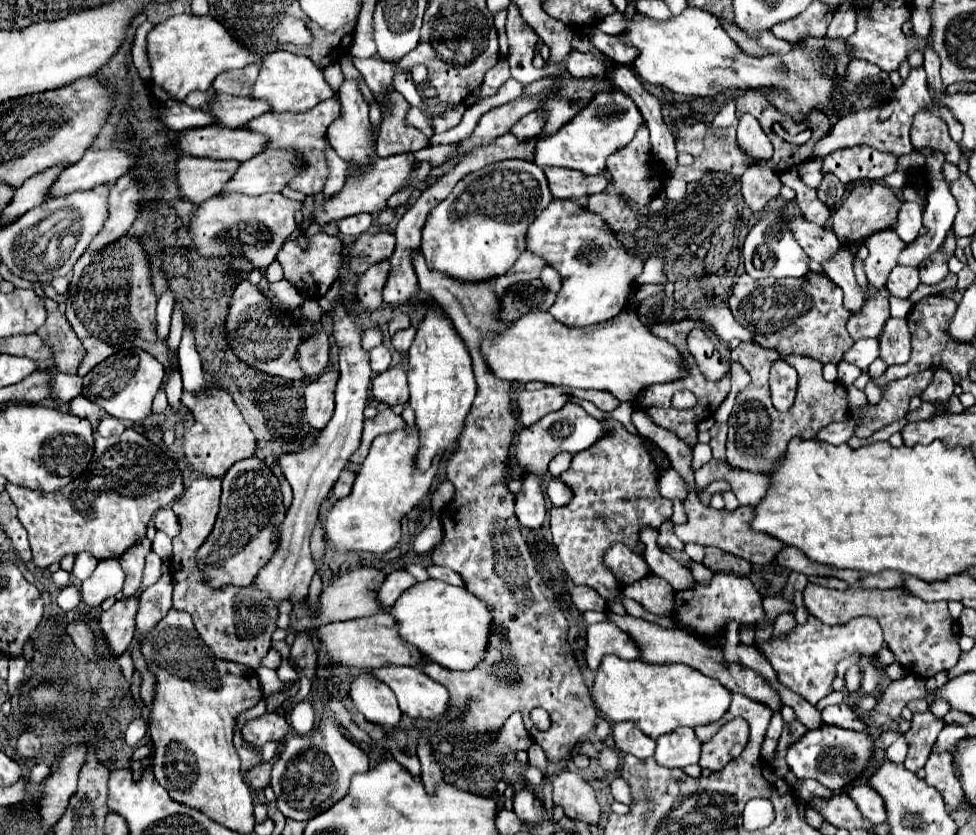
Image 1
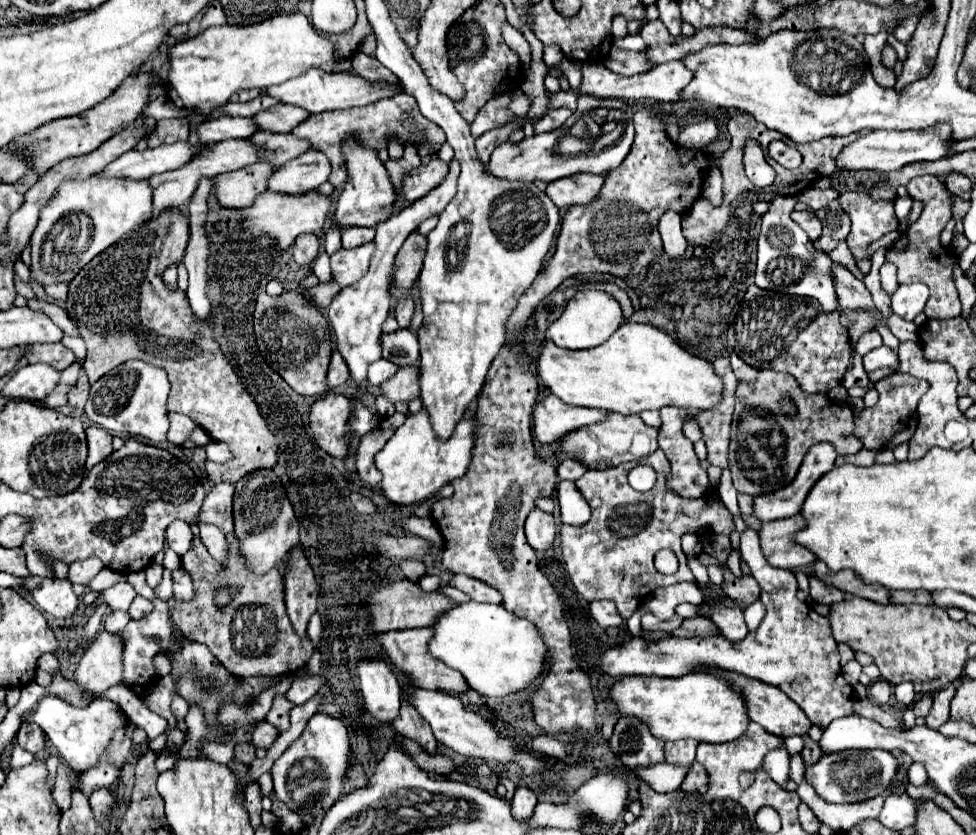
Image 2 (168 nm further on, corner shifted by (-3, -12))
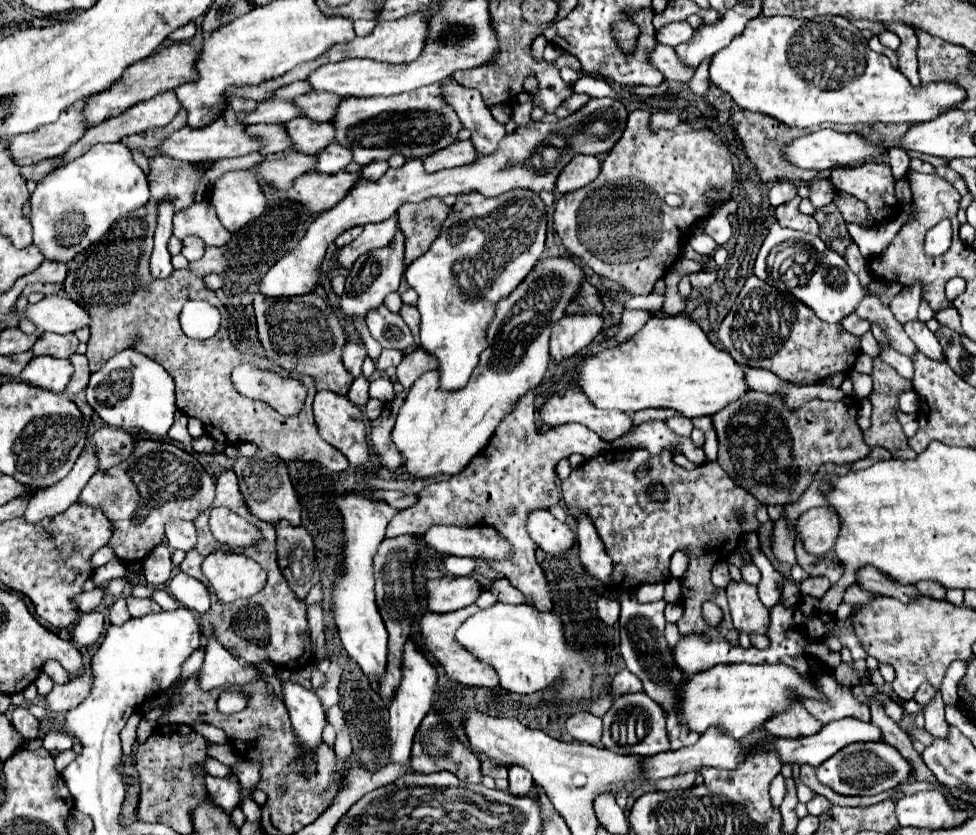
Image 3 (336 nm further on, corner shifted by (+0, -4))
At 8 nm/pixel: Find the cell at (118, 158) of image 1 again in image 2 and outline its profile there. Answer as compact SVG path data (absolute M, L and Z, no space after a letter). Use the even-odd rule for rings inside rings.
M177 142L169 146L157 146L157 148L145 148L141 150L129 150L111 164L107 164L97 176L107 178L131 178L131 180L145 180L161 172L169 172L175 168L181 168L193 158L193 150L189 142Z

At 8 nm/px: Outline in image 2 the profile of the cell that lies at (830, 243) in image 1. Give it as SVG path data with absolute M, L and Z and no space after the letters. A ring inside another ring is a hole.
M835 262L835 268L831 268L831 276L835 280L835 292L839 296L841 308L875 308L869 290L865 284L853 276L845 266Z

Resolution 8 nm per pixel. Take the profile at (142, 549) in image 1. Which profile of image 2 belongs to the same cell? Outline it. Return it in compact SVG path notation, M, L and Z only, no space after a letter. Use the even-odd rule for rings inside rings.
M137 596L137 598L131 602L129 616L131 616L133 620L139 620L139 618L147 616L151 610L153 610L153 604L151 604L151 600L147 600L147 598L143 598L143 596Z

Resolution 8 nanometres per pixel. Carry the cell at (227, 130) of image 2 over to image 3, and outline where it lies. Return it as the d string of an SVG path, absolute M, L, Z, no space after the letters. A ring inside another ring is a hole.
M266 100L260 102L254 112L248 114L236 114L244 124L258 124L258 122L268 122L268 124L284 124L292 118L302 116L300 108L296 108L294 100Z

